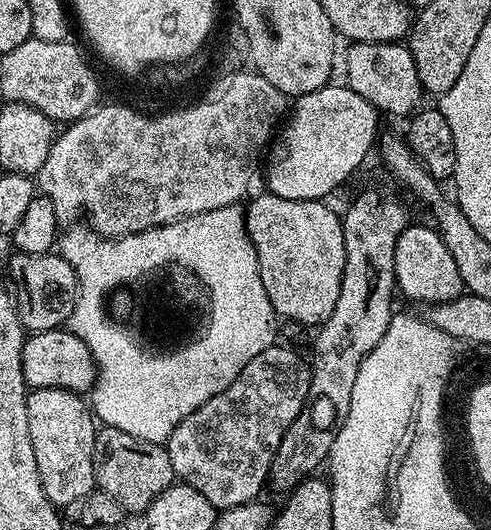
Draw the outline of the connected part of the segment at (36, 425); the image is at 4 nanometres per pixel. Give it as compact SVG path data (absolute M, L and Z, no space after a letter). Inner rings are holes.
M35 387L27 397L27 426L31 429L35 465L39 465L39 481L43 481L43 493L58 509L87 497L97 485L93 454L99 427L90 404L81 399L78 392L58 387Z

